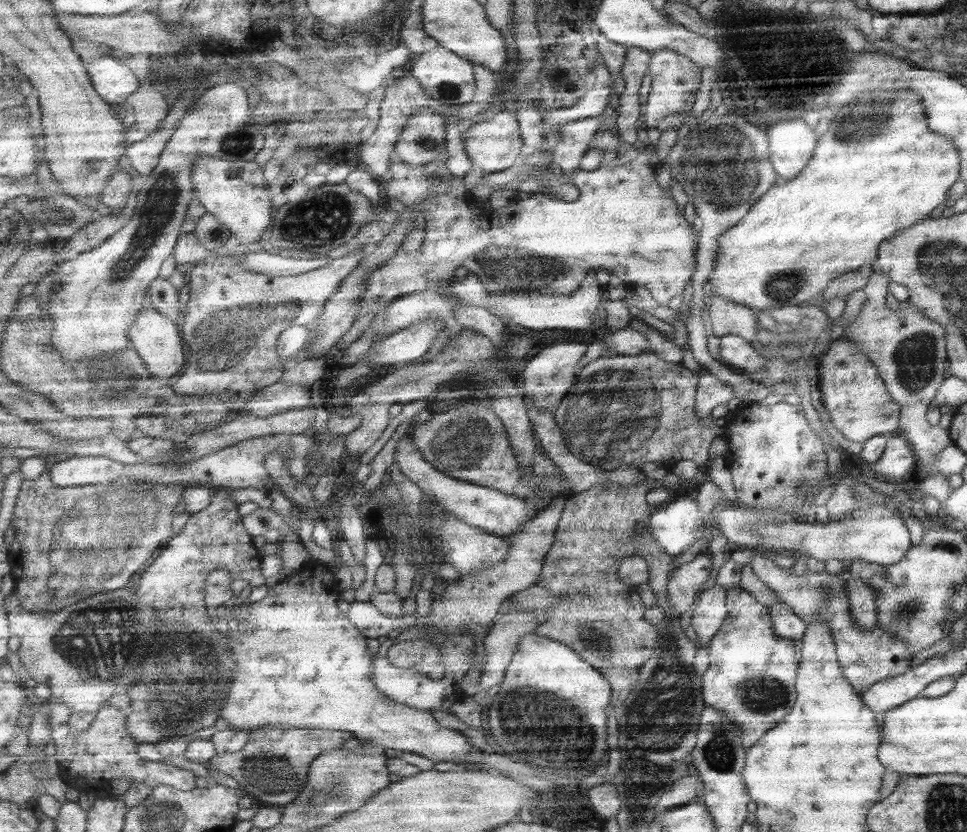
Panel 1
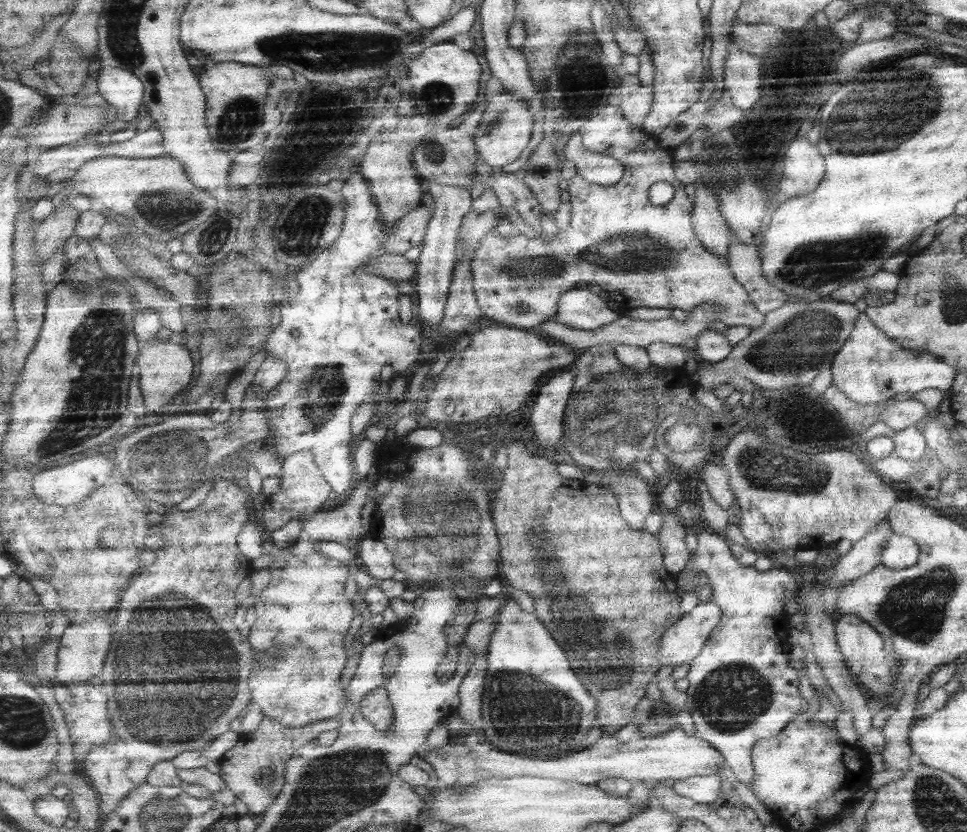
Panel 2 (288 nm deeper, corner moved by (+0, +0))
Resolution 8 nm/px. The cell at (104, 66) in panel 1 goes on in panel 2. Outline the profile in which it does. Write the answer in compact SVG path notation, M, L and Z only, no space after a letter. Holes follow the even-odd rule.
M101 68L99 94L117 110L119 120L135 124L141 106L145 104L147 88L139 76L125 68Z

